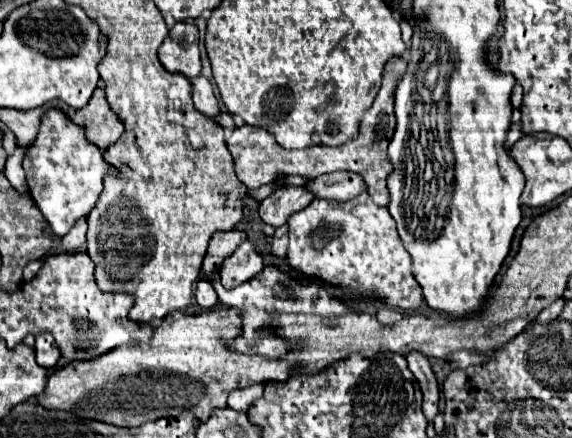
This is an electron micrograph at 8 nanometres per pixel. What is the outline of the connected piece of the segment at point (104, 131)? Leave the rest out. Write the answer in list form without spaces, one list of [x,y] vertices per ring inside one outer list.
[[[102,86],[96,88],[92,100],[84,108],[70,112],[70,120],[82,126],[86,130],[86,140],[96,144],[100,150],[106,150],[108,144],[116,142],[124,132],[118,116],[108,108]]]

